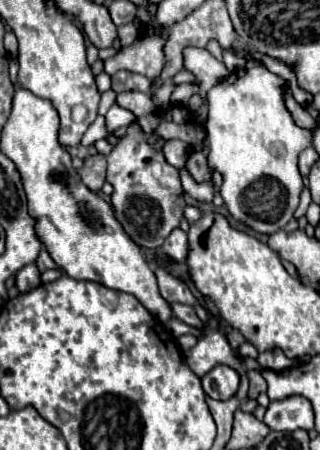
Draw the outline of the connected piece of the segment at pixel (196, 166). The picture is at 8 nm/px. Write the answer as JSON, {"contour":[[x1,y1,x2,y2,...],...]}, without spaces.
{"contour":[[204,148,204,152,194,152,192,150,190,156,188,156,188,162,186,162,186,168,190,170,194,180,198,180,198,182,210,180,210,174,212,174,212,170,206,164,206,154,208,154,208,148]]}

